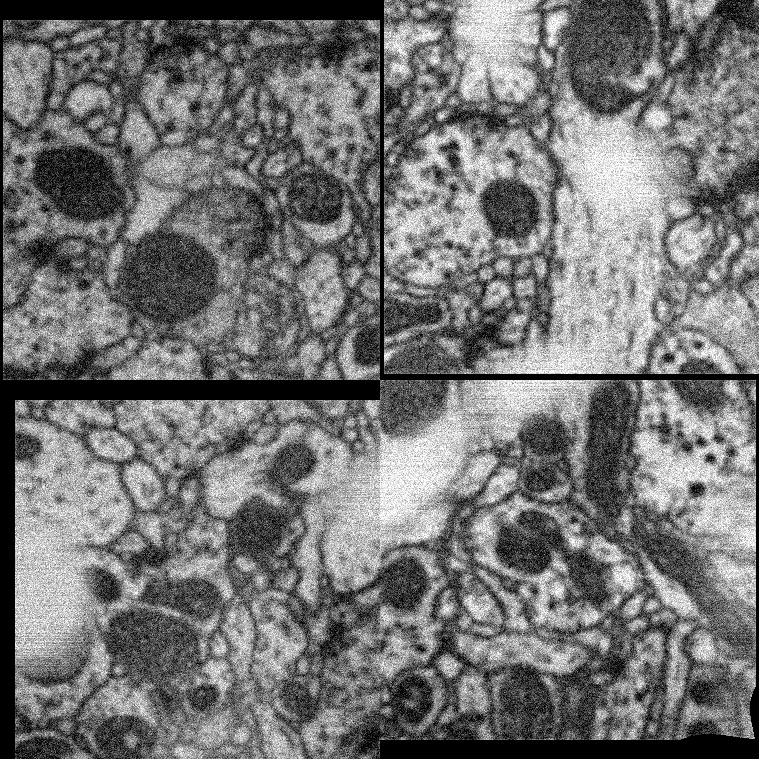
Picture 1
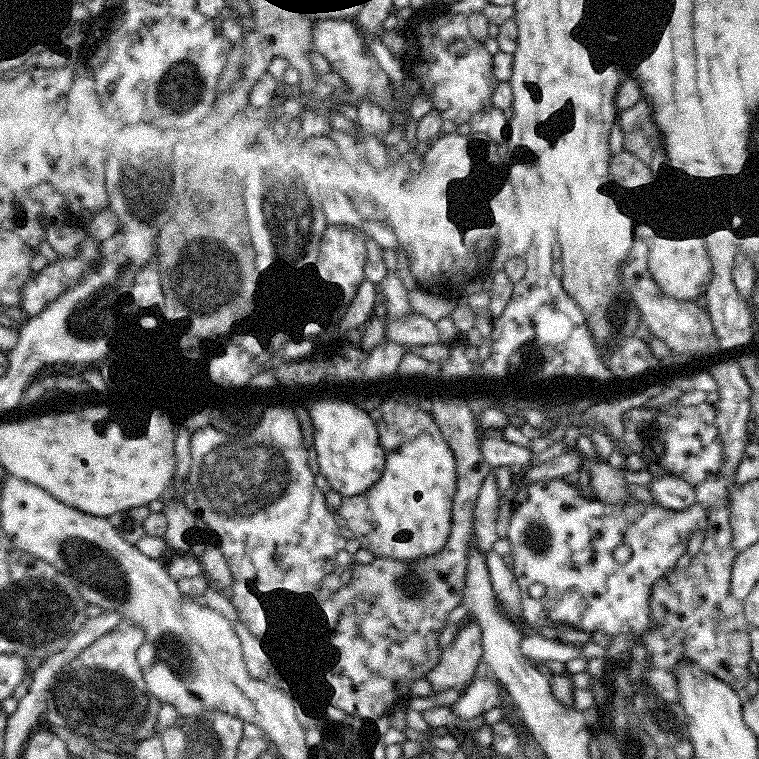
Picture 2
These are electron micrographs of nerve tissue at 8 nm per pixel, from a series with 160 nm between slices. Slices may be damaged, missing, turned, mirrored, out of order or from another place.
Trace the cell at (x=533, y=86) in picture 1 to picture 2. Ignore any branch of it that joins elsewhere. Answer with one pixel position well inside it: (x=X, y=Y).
(x=459, y=86)

